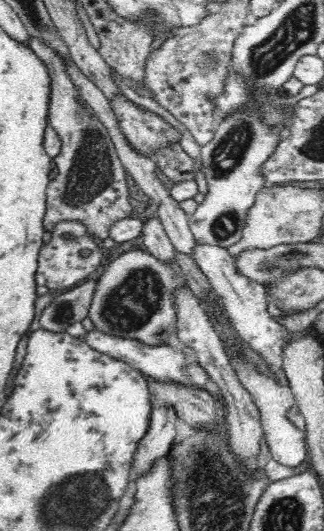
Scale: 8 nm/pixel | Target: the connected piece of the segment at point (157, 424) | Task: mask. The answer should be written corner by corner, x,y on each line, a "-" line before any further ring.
166,404
166,406
152,406
148,430
146,430
146,434
140,439
138,449
133,456
136,476
142,476
144,472
148,472
156,458
168,454
168,451
171,450
174,438
176,438
176,426
174,425
176,420
178,420
178,416
176,414
176,409
173,406
170,406
169,404

